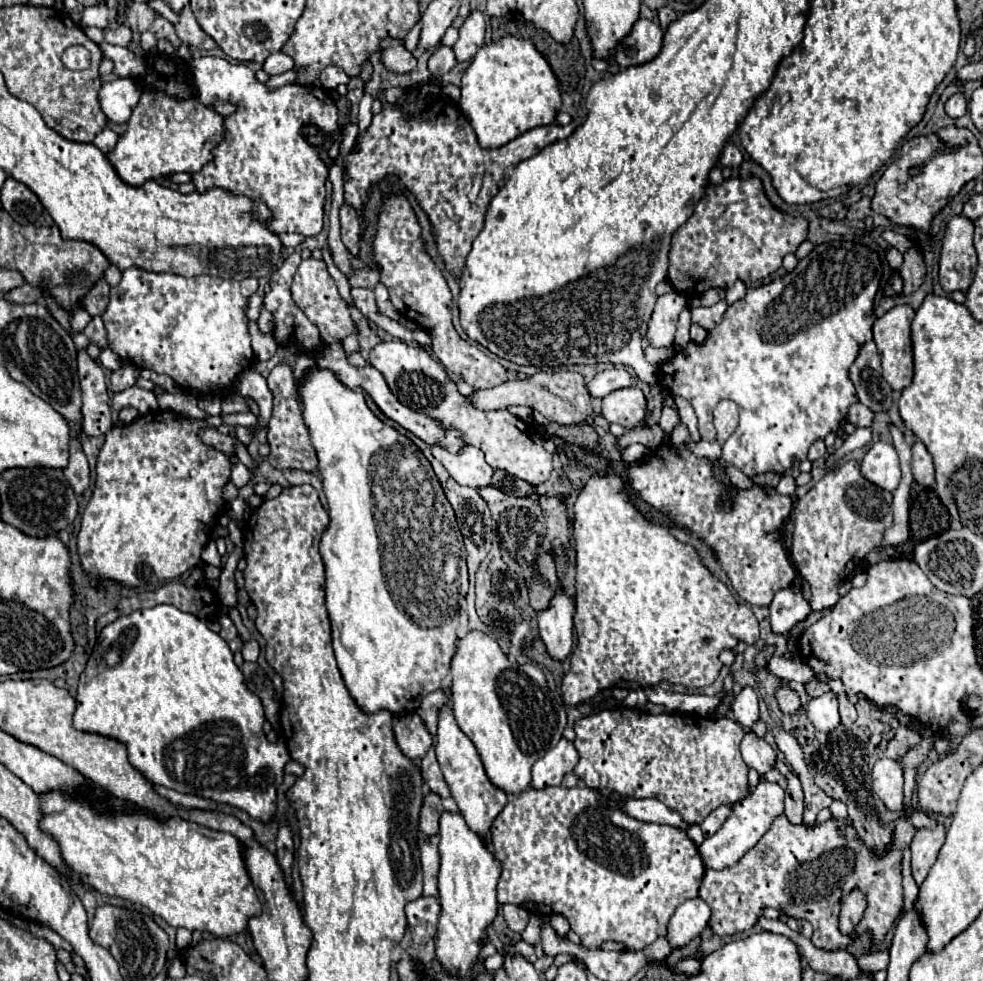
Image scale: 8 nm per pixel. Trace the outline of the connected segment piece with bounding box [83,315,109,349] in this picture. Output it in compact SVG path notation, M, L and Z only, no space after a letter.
M99 315L89 321L89 325L83 329L83 333L89 337L91 343L99 345L101 349L109 345L109 343L107 343L107 333L105 333L105 327L103 327L103 321L101 321Z

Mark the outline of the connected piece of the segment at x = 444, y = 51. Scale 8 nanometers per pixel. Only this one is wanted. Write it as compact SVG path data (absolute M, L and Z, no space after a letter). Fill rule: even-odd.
M441 45L441 47L433 53L433 57L429 59L429 71L437 77L437 81L439 81L439 77L441 77L443 73L451 71L455 65L457 65L457 59L455 59L455 55L453 55L453 49L451 49L451 47L443 47L443 45Z

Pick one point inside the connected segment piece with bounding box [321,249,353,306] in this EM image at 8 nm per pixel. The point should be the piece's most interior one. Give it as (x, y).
(340, 279)

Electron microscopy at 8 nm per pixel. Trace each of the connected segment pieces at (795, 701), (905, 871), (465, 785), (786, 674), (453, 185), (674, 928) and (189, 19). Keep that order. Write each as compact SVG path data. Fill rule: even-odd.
M781 687L777 691L777 701L779 701L779 707L781 707L783 713L795 713L801 707L799 695L789 687Z
M907 847L902 858L902 885L904 892L904 905L902 913L911 909L918 895L919 887L914 881L911 872L911 850Z
M445 707L441 711L441 717L439 717L439 729L437 729L437 761L441 765L441 771L443 771L443 777L449 785L449 791L453 795L453 799L457 801L457 807L461 811L461 815L465 817L465 823L485 841L485 843L491 843L491 825L493 821L497 819L497 815L501 813L501 809L505 807L507 803L507 793L497 789L485 769L483 769L483 763L481 763L481 757L475 749L475 745L471 743L471 739L459 729L459 725L455 723L455 717L453 717L453 711L451 707Z
M771 657L769 665L767 665L769 673L775 673L779 679L787 679L787 681L797 681L797 683L807 683L807 681L823 681L827 683L825 675L817 675L813 673L813 669L809 669L809 665L801 659L793 659L793 661L785 661L779 657Z
M437 97L427 105L427 111L421 119L409 119L395 105L383 105L379 115L373 115L373 123L359 141L359 151L341 159L343 165L349 165L349 181L345 183L345 201L361 211L371 183L377 183L385 175L397 175L417 197L419 205L425 209L433 223L437 235L439 253L453 275L461 275L465 257L471 251L473 239L483 229L483 217L489 207L489 201L497 195L497 189L505 185L511 177L511 171L525 159L537 155L541 149L549 147L559 139L567 139L581 119L573 119L569 125L551 123L547 127L535 127L511 143L499 149L483 149L477 141L475 131L469 121L463 117L459 105L449 103L447 97ZM483 173L483 189L475 201L469 199L473 175Z
M701 897L685 901L675 909L669 921L669 929L667 929L669 943L673 947L687 945L693 937L697 937L707 927L709 917L711 917L711 909Z
M189 5L179 13L177 23L175 23L175 33L181 39L183 47L199 47L199 49L213 49L217 47L215 41L203 33L203 29L199 27L193 11L189 9Z

